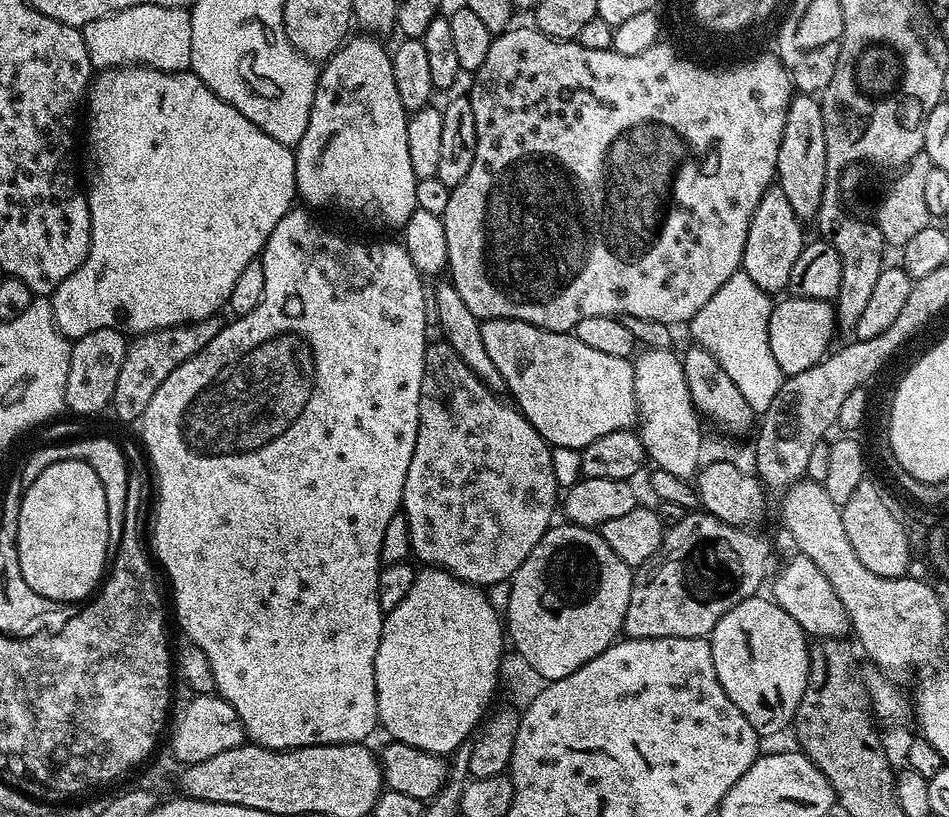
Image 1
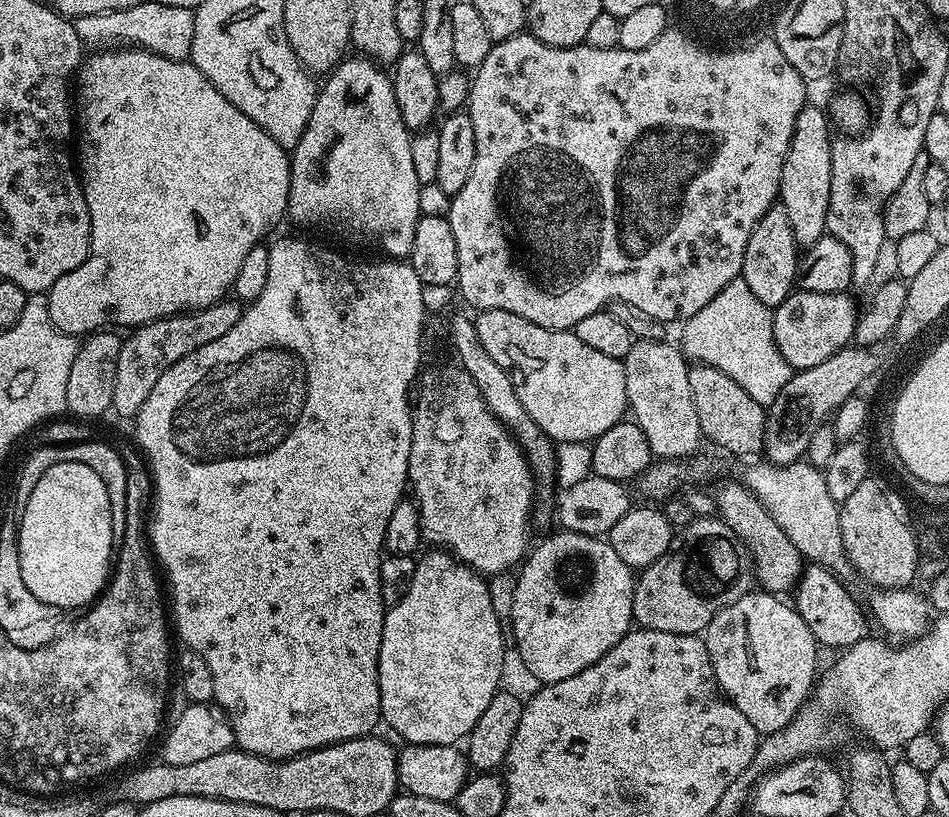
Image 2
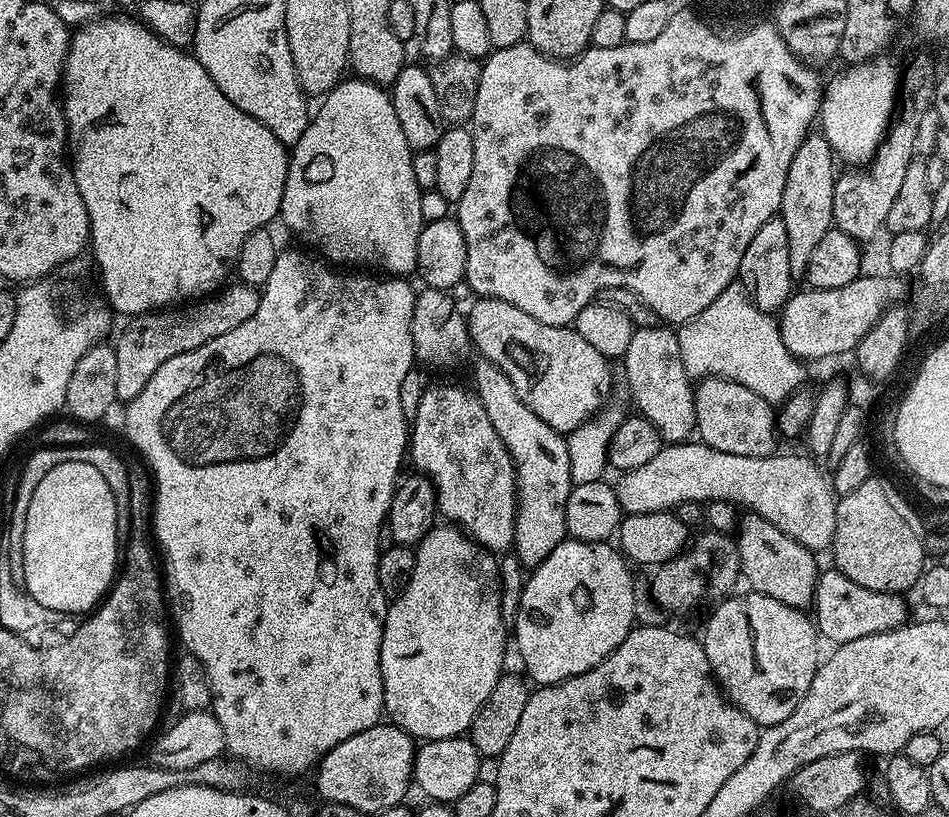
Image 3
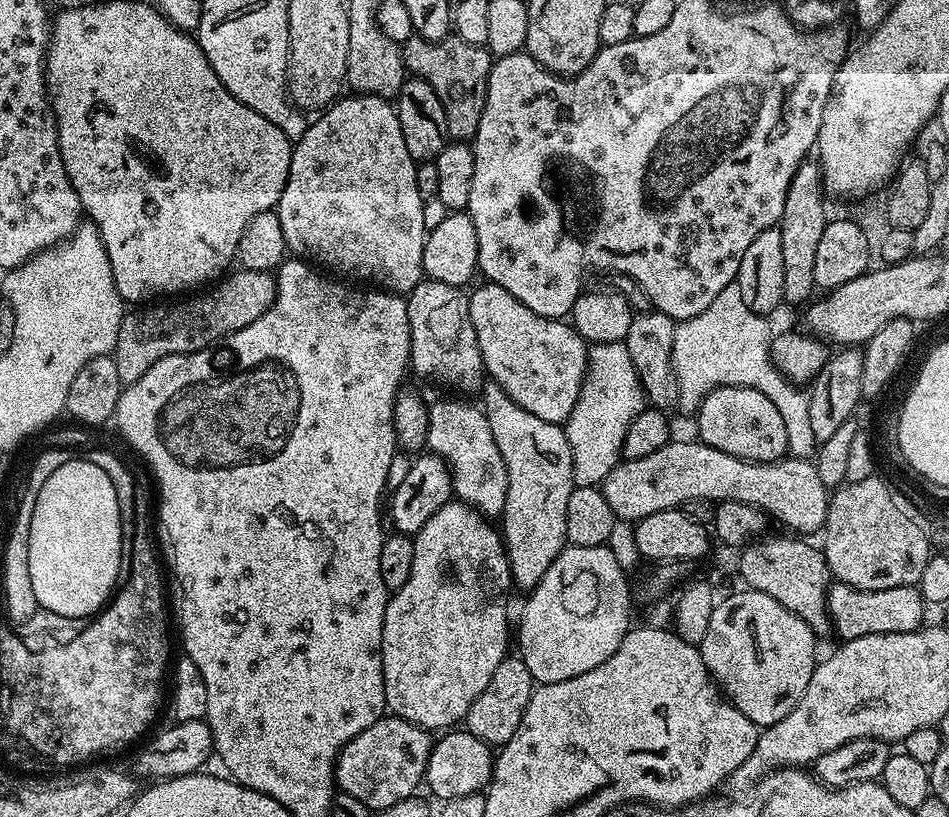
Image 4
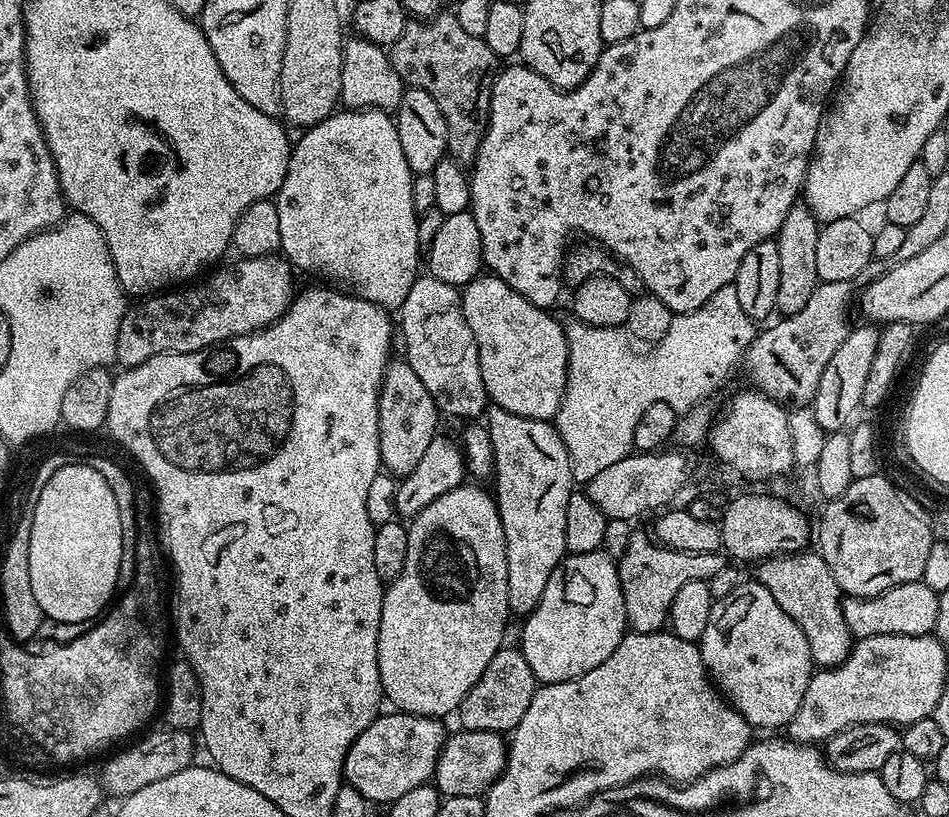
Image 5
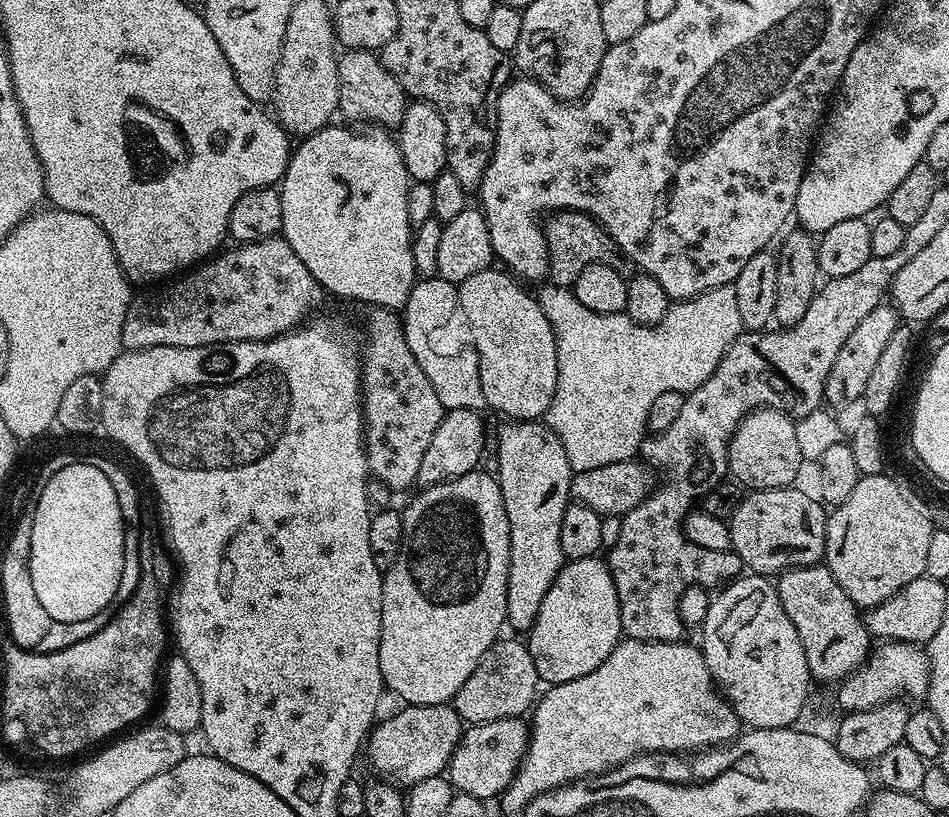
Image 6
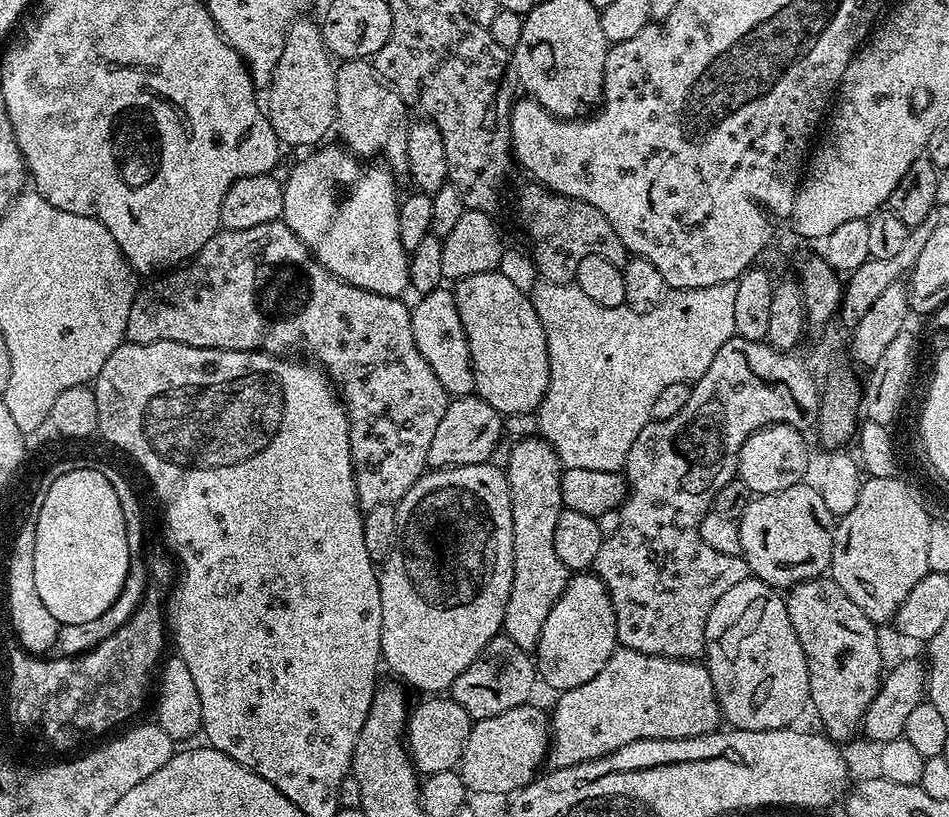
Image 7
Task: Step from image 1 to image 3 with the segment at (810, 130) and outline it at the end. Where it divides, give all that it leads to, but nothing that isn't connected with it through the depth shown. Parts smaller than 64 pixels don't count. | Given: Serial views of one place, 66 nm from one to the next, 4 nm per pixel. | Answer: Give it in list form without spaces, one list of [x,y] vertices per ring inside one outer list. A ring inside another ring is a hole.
[[[809,132],[802,146],[798,146],[798,154],[794,154],[794,162],[790,162],[790,174],[786,174],[786,190],[782,190],[778,213],[782,222],[786,222],[786,238],[790,242],[790,270],[793,277],[803,277],[810,262],[810,254],[814,254],[814,246],[818,246],[818,241],[834,227],[832,207],[837,175],[838,164],[823,132]]]

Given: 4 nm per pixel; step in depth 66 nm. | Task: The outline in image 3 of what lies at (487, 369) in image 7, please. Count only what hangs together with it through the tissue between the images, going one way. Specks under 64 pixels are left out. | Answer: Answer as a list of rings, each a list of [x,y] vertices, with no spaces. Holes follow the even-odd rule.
[[[505,300],[475,301],[477,304],[466,312],[471,343],[483,359],[494,362],[514,382],[518,398],[561,434],[574,431],[605,407],[604,395],[612,384],[608,369],[609,357],[598,354],[590,342],[578,334],[575,327],[546,326],[538,318],[530,318]]]

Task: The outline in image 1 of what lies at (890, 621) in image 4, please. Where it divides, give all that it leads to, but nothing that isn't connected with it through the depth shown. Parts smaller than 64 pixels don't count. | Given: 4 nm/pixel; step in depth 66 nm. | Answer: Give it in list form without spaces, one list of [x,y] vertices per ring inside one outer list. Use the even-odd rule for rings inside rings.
[[[793,554],[788,561],[780,568],[780,573],[776,577],[773,575],[771,599],[775,600],[778,606],[782,606],[782,610],[786,610],[786,614],[790,614],[790,618],[794,618],[794,622],[798,622],[798,626],[802,626],[802,630],[809,637],[823,638],[825,636],[847,637],[850,632],[848,615],[842,606],[842,602],[838,598],[838,594],[834,594],[834,586],[830,586],[830,582],[826,582],[826,574],[822,574],[822,570],[818,570],[818,566],[814,566],[814,562],[810,562],[810,558]]]

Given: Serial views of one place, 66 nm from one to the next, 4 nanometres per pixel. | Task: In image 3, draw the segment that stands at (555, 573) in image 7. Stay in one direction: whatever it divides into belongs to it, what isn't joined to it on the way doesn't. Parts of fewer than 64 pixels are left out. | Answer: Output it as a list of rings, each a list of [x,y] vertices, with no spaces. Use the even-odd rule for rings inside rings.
[[[477,359],[472,380],[476,396],[489,416],[498,438],[506,442],[506,450],[516,466],[517,499],[516,521],[514,522],[514,553],[525,564],[525,569],[537,568],[554,550],[554,546],[566,539],[568,527],[564,507],[574,487],[569,472],[568,441],[558,430],[554,430],[514,390],[514,382],[494,362]]]

